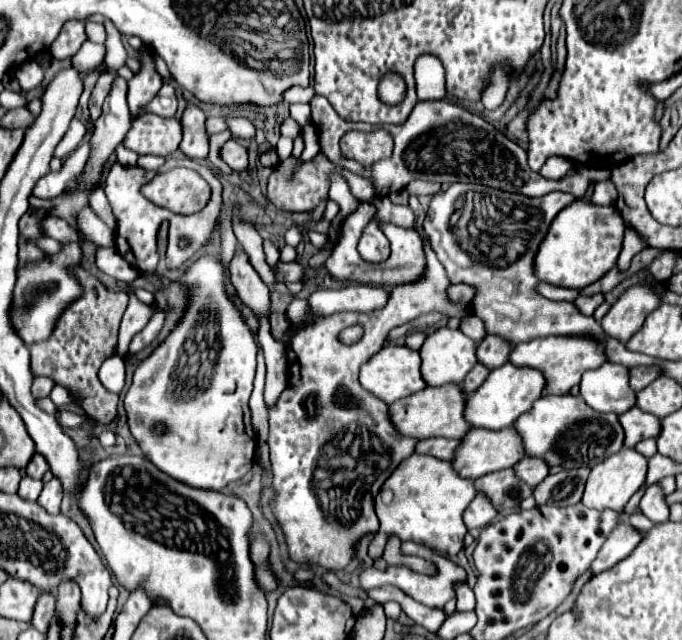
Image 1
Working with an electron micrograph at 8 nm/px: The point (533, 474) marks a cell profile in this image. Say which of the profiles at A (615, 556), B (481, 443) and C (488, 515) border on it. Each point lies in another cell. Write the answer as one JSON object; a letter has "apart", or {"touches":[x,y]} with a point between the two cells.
{"A":"apart","B":{"touches":[519,460]},"C":"apart"}

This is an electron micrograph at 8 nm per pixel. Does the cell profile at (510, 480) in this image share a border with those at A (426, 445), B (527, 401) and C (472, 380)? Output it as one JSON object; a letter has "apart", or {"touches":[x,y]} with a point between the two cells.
{"A":"apart","B":"apart","C":"apart"}

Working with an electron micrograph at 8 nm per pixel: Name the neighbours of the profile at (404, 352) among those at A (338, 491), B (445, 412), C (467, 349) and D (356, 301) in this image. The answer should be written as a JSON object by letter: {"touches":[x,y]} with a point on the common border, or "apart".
{"A":{"touches":[363,386]},"B":{"touches":[408,396]},"C":{"touches":[421,370]},"D":"apart"}

